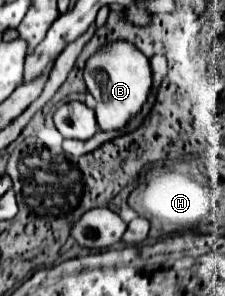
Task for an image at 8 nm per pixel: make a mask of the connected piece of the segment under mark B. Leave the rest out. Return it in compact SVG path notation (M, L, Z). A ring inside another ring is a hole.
M117 39L103 43L83 67L83 79L89 93L95 97L95 115L97 123L103 131L121 129L129 123L133 115L137 115L147 101L151 89L151 67L149 59L135 49L129 41Z

